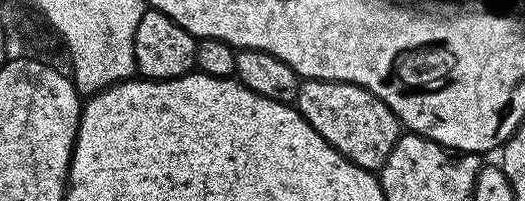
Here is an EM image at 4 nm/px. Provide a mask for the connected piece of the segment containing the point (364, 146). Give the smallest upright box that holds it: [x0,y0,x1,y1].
[294,79,402,171]

